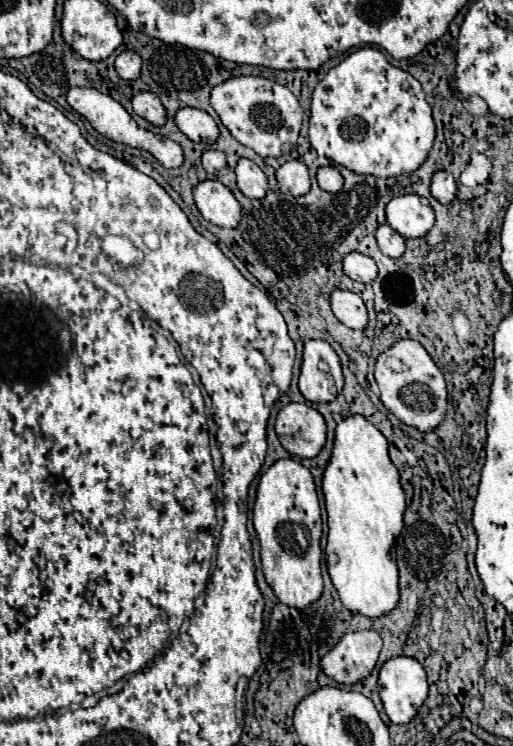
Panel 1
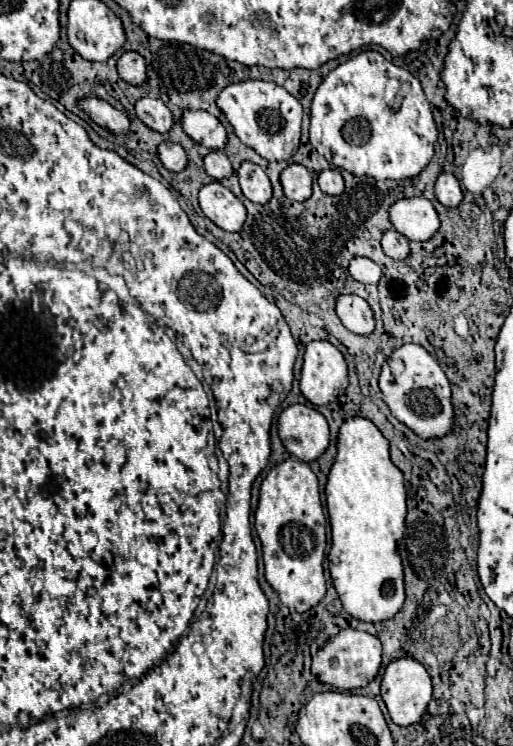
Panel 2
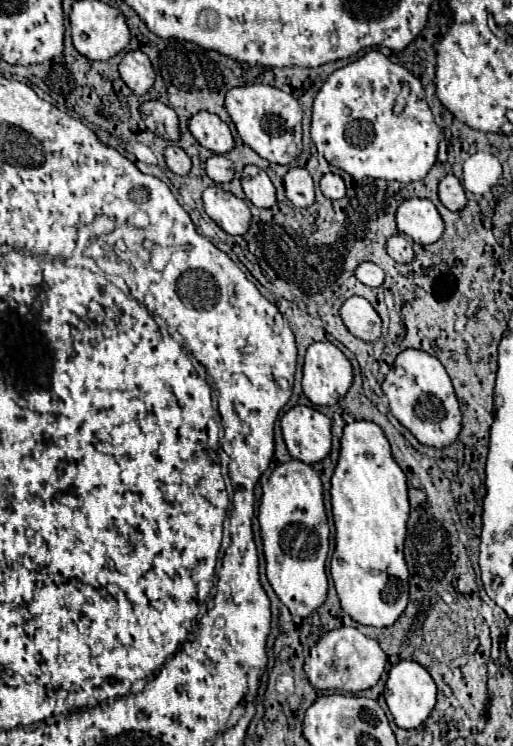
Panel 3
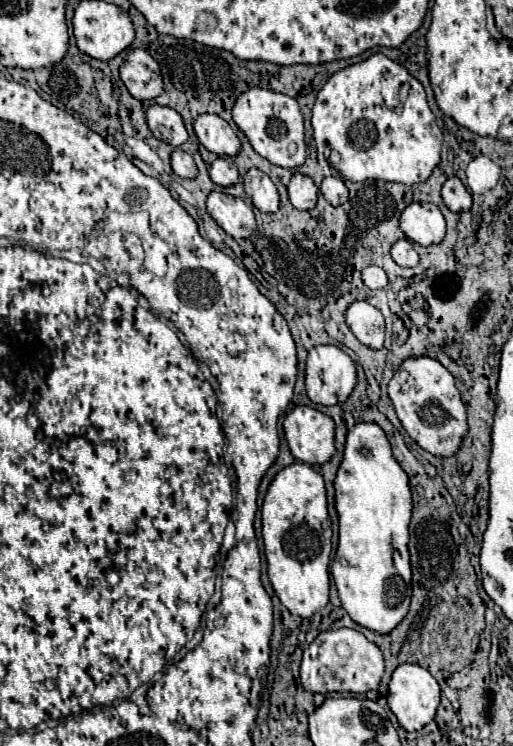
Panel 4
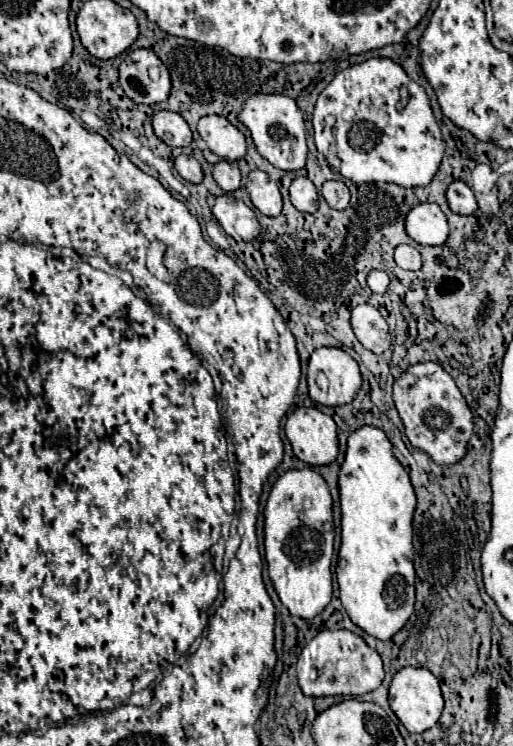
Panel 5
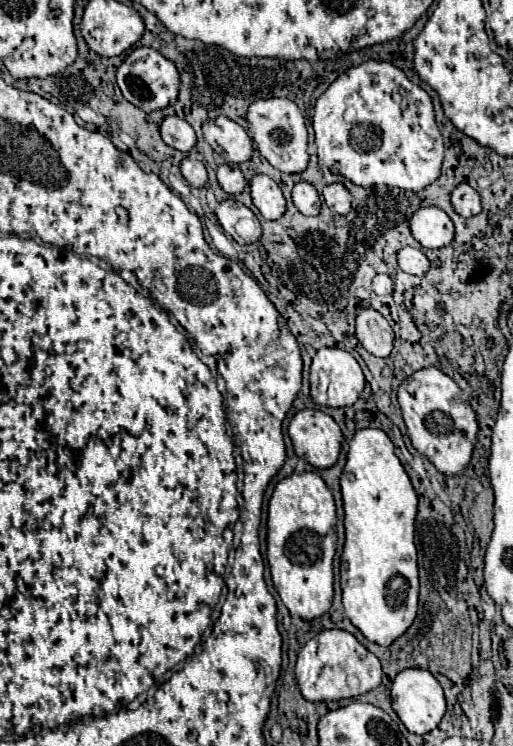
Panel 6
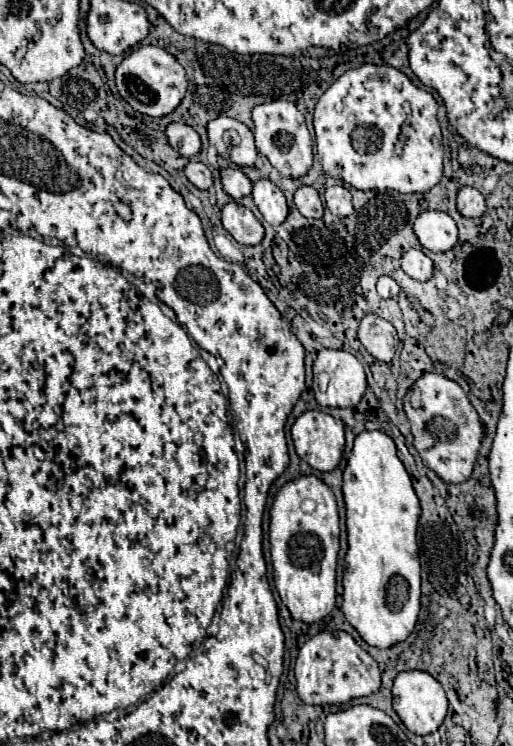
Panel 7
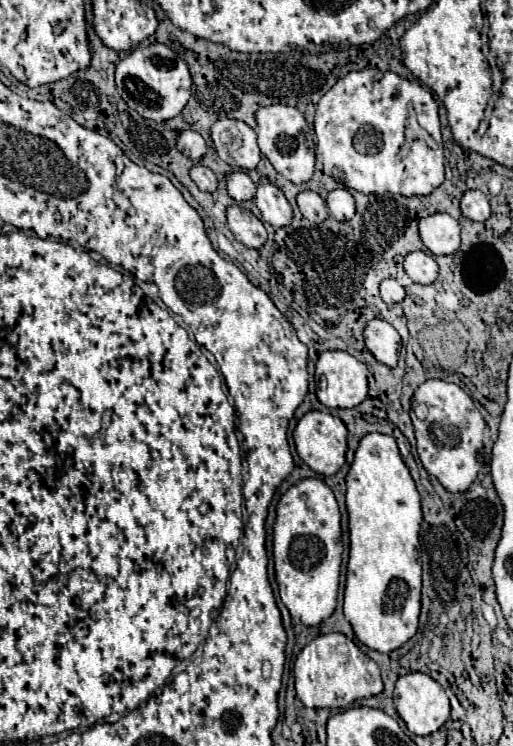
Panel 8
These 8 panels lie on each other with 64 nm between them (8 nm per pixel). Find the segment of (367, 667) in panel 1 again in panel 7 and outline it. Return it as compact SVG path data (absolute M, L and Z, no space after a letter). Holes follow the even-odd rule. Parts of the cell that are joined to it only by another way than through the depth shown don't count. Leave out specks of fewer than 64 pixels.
M340 630L320 632L310 638L298 652L294 674L296 692L304 704L346 704L352 698L368 696L380 690L378 662L362 650L350 634Z

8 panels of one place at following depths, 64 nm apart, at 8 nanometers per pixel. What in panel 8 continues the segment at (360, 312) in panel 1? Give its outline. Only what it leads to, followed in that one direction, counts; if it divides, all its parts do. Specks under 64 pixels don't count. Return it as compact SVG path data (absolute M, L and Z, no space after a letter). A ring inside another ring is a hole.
M378 318L368 322L368 328L364 330L364 342L378 362L386 364L388 368L396 368L398 350L400 350L400 334L396 332L394 326Z

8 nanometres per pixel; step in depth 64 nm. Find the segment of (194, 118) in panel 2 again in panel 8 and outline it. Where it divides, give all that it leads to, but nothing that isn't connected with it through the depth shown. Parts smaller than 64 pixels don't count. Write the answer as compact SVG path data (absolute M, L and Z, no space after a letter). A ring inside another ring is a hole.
M218 120L212 126L212 140L218 156L230 166L252 170L260 162L256 132L240 120Z

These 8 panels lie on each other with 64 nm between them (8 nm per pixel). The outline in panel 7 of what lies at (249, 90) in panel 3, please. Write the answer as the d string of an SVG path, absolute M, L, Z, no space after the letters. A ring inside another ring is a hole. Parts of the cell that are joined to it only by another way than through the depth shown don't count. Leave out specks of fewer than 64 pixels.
M274 100L270 104L260 104L252 112L254 120L254 136L256 148L262 156L270 160L270 164L288 178L302 178L312 168L312 136L306 128L304 116L292 102Z

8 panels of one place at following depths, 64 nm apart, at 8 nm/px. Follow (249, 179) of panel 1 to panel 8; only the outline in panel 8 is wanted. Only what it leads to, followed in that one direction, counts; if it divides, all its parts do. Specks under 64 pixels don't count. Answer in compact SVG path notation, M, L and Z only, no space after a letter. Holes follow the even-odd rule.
M260 184L254 202L262 212L262 220L272 226L288 226L292 222L292 208L280 188L274 184Z

